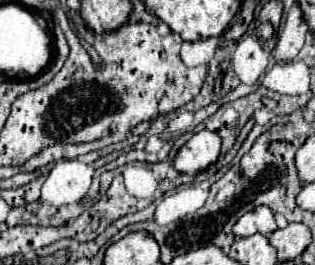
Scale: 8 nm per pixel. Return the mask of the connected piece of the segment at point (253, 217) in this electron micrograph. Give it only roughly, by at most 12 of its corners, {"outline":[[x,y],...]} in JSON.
{"outline":[[268,206],[246,212],[234,224],[234,236],[268,236],[278,226]]}

